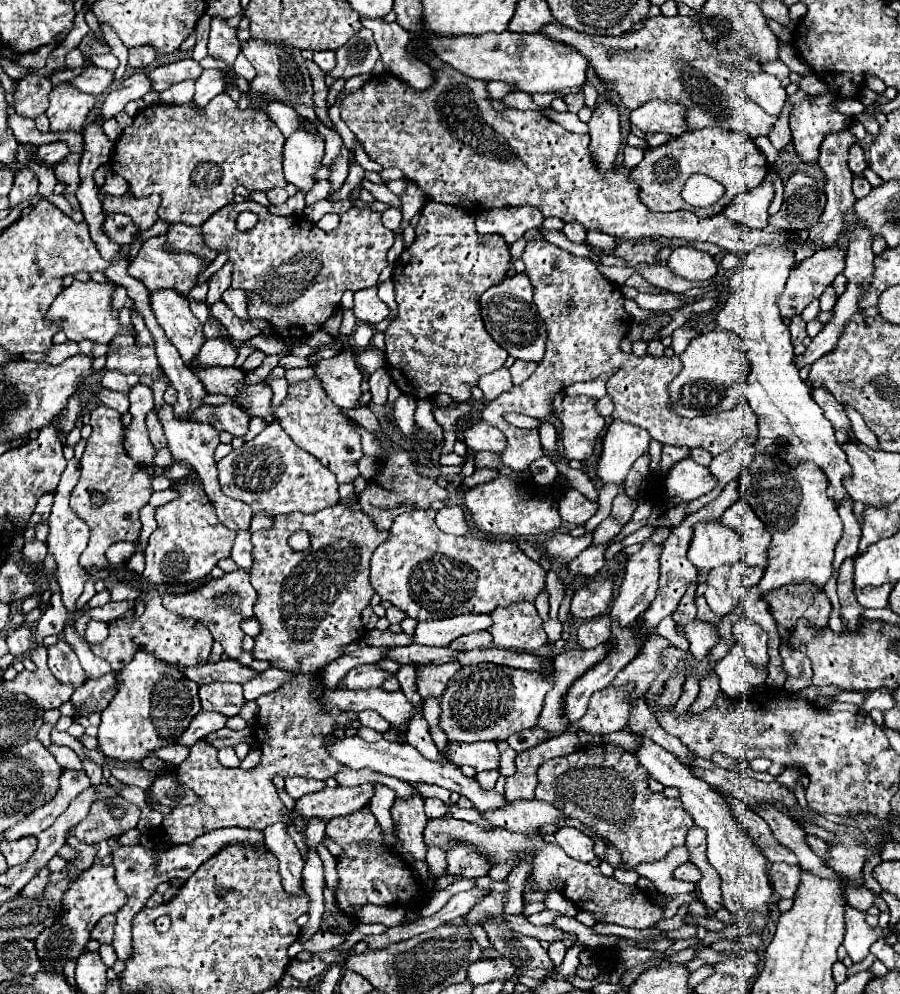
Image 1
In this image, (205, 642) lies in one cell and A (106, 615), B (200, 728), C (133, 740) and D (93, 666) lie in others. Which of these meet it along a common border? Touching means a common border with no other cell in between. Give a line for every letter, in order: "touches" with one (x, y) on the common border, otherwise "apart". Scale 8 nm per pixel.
A: touches (120, 616)
B: apart
C: touches (148, 653)
D: touches (100, 658)

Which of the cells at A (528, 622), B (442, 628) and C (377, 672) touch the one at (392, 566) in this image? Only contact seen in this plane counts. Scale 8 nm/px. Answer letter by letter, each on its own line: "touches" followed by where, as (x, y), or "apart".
A: touches (512, 605)
B: touches (454, 616)
C: apart

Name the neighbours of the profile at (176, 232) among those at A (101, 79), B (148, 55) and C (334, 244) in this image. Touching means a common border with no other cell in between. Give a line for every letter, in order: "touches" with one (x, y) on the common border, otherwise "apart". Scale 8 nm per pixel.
A: apart
B: apart
C: touches (206, 242)

